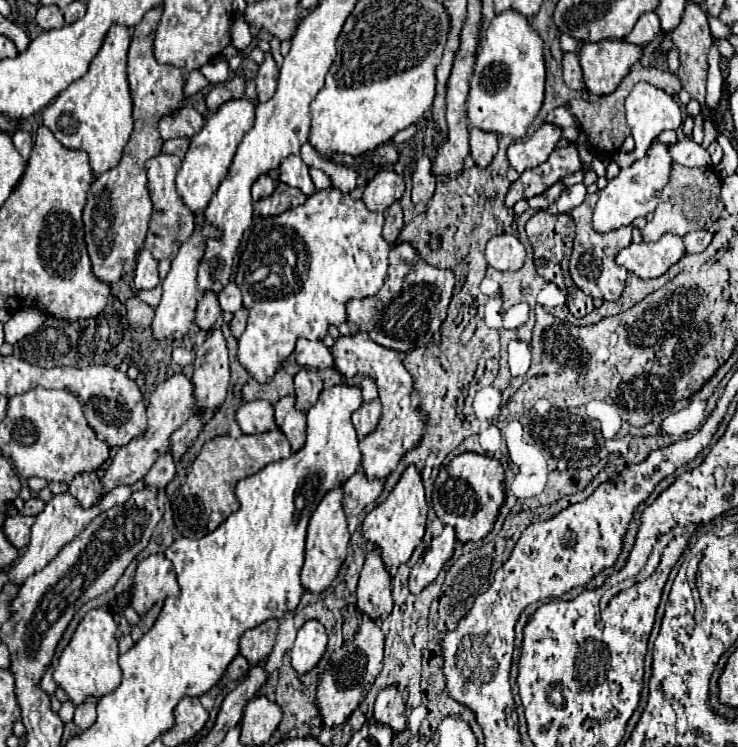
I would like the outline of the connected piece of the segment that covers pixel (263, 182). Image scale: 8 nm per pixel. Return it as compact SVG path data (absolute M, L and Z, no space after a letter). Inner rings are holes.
M262 174L252 186L252 198L254 200L268 198L272 192L274 192L274 182L272 182L272 178L268 174Z

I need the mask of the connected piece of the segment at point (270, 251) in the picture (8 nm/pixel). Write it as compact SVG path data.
M318 190L302 206L290 208L278 216L262 218L252 226L248 242L240 254L236 286L242 290L242 306L248 310L248 324L238 338L238 362L248 374L266 384L276 370L294 352L298 338L322 340L330 326L346 322L346 302L378 294L388 274L388 256L392 246L382 238L384 216L366 210L362 200L352 200L340 190Z

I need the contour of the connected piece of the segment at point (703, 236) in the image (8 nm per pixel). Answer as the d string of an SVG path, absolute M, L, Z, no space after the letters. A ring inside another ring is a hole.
M708 230L688 232L684 236L684 246L686 246L688 254L700 254L700 252L704 252L710 242L712 242L712 234Z

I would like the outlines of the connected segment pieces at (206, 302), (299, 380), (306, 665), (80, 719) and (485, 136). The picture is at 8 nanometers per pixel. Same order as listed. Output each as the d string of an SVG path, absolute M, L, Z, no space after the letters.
M202 294L198 308L196 308L196 324L202 330L210 330L216 324L220 314L222 314L222 310L218 304L218 296L216 294Z
M300 370L294 376L294 386L296 386L296 408L306 412L314 402L318 402L318 394L322 392L322 378L318 376L316 370Z
M318 620L304 622L304 626L298 630L298 638L290 652L292 668L298 674L310 672L322 658L322 654L326 650L326 640L328 638L326 638L324 626Z
M90 696L90 698L86 698L86 702L82 702L82 704L76 706L74 724L80 730L86 730L86 728L90 728L94 724L94 720L96 720L96 702L98 702L98 698Z
M472 128L470 130L470 148L472 148L472 158L478 166L488 166L490 160L494 158L498 146L496 146L496 134Z

